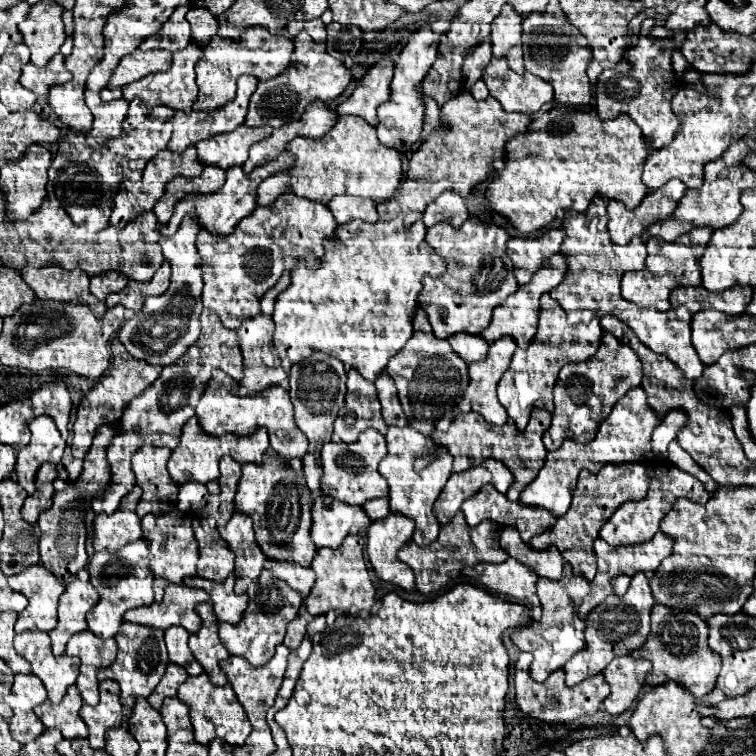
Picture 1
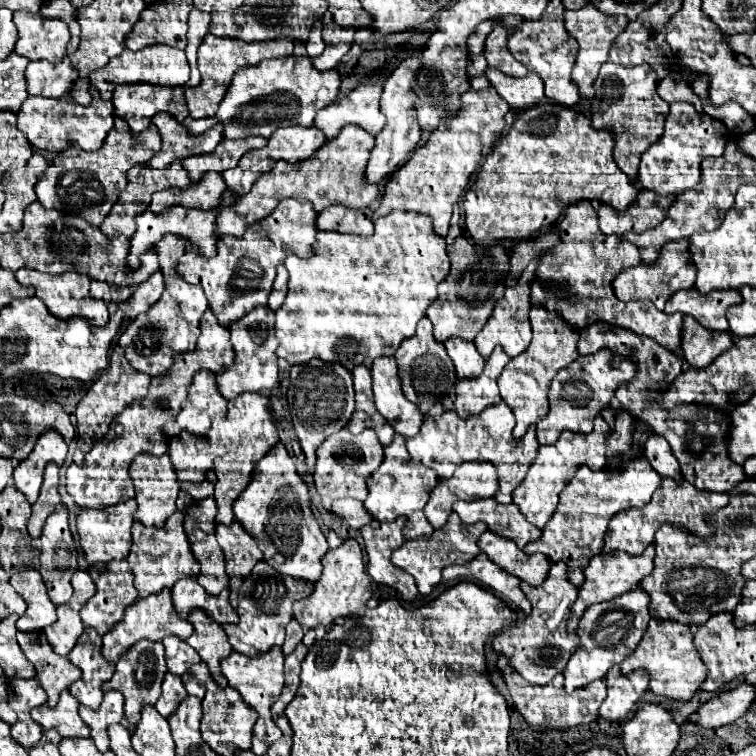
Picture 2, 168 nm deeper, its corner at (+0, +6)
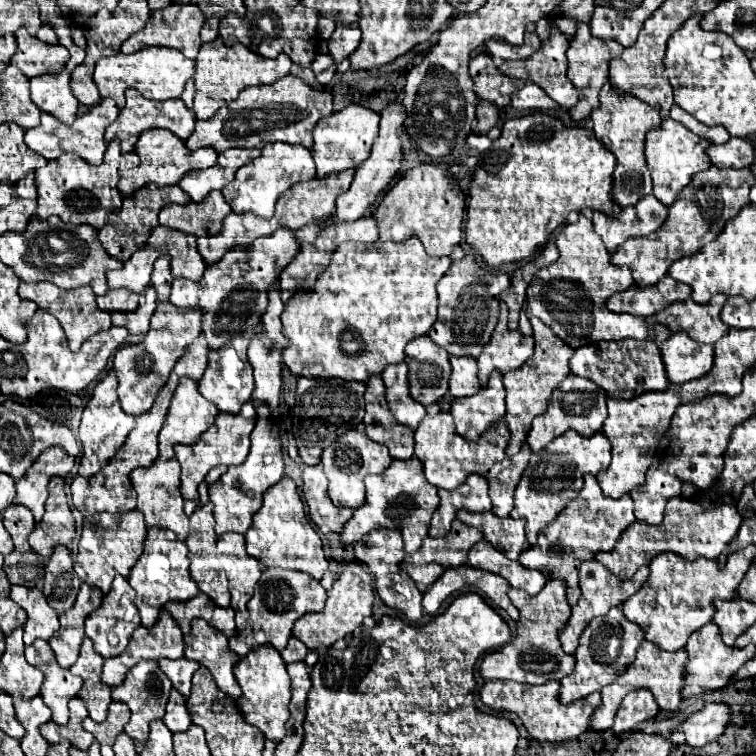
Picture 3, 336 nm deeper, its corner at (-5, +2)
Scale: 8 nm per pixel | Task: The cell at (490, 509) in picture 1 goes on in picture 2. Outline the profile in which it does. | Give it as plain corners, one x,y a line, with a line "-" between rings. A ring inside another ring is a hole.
485,498
475,502
455,502
453,510
463,524
475,524
477,520
485,522
491,532
517,542
519,548
541,538
541,530
527,522
515,504
497,504
493,498

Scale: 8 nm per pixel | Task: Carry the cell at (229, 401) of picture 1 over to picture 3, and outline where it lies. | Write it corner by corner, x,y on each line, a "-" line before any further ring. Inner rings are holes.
190,382
186,394
174,400
174,408
170,404
170,414
166,416
164,428
160,430
159,458
168,461
174,457
173,446
176,442
194,444
200,436
214,424
218,408
214,402
206,400
198,392
198,382

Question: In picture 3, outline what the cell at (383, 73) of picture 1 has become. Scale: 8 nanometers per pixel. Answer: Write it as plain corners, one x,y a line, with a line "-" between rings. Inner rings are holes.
350,104
348,108
334,112
328,118
322,118
314,126
312,154
318,170
316,176
328,176
332,172
340,172
362,164
370,156
372,144
378,138
378,122
380,122
380,114
362,104

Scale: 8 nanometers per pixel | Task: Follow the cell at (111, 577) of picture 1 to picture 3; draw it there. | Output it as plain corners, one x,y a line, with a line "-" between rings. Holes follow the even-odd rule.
118,574
112,582
112,590
102,598
102,604
94,610
94,614
90,614
86,618
86,636
92,638
94,650
98,650
98,654
102,654
104,658
112,658
112,656
122,654
122,650
130,642
132,632
140,626
140,616
138,616
134,598
134,588
128,584
126,578
122,578

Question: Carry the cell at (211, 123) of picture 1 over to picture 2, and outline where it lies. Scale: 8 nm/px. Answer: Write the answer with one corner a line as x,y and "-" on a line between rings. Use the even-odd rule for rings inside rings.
159,112
151,118
151,124
159,130
161,136
161,150
147,162
153,168
165,168
173,160
185,160
193,154
209,154
221,142
221,126
213,126
201,136
187,134
185,126
177,124
171,114

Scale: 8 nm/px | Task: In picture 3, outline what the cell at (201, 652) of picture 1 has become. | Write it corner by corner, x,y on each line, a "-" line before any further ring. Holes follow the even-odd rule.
192,620
192,630
184,636
186,640
186,658
198,660
202,666
210,670
218,688
226,692
230,698
238,700
238,682
232,674
234,662
238,662
238,654
228,648
228,638
222,632
214,630
206,620

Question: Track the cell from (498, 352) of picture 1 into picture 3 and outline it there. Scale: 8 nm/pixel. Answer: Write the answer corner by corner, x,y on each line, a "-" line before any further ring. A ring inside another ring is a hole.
494,370
490,374
490,382
486,388
480,388
476,394
466,398
456,398
452,402
450,414
454,416
454,424
458,434
468,440
478,438
496,418
504,416
504,386
502,374

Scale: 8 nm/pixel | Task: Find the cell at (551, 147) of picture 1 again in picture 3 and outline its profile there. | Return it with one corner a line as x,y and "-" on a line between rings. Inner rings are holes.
544,112
506,120
502,126
502,136
480,156
480,164
472,174
466,200
466,242
480,252
488,266
530,258
546,244
548,236
566,222
570,212
592,208
608,216
614,214
614,168
614,154
610,154
610,150
594,136
590,128
566,126
562,120

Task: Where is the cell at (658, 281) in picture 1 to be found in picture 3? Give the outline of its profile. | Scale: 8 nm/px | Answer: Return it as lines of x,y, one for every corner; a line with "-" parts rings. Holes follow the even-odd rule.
666,274
654,286
630,286
620,294
612,294
606,300
606,306
612,312
652,316
658,310
670,306
670,302
678,302
682,298
688,298
690,294
690,286
676,282
674,278
670,278
670,274

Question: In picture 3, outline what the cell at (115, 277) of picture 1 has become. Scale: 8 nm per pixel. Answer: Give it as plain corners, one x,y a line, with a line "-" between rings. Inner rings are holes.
108,290
106,296
98,296
98,306
108,312
132,312
138,306
138,294
128,290

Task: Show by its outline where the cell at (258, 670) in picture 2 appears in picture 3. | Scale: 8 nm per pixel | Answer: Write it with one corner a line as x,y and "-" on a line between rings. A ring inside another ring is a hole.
260,646
258,650
250,650
244,658
240,658
234,666
234,676
242,688
242,696
238,698
238,706
246,718
246,722
258,726
268,740
280,742
286,736
284,724
288,714
288,704
292,698
290,676
286,674
286,664
274,646

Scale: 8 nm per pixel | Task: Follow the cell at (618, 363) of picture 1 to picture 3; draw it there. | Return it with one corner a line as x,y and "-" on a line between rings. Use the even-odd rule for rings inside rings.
570,374
554,390
546,414
534,418
532,430
528,432
528,438
526,438
528,446
534,452
538,452
538,450
546,448
546,444
550,444
554,438
562,436
566,430
576,430
582,436
590,436
590,434
600,432
602,426
598,426
598,424
602,424
606,418
606,400
608,400
608,394
596,382
592,382
590,378
580,378
580,376

